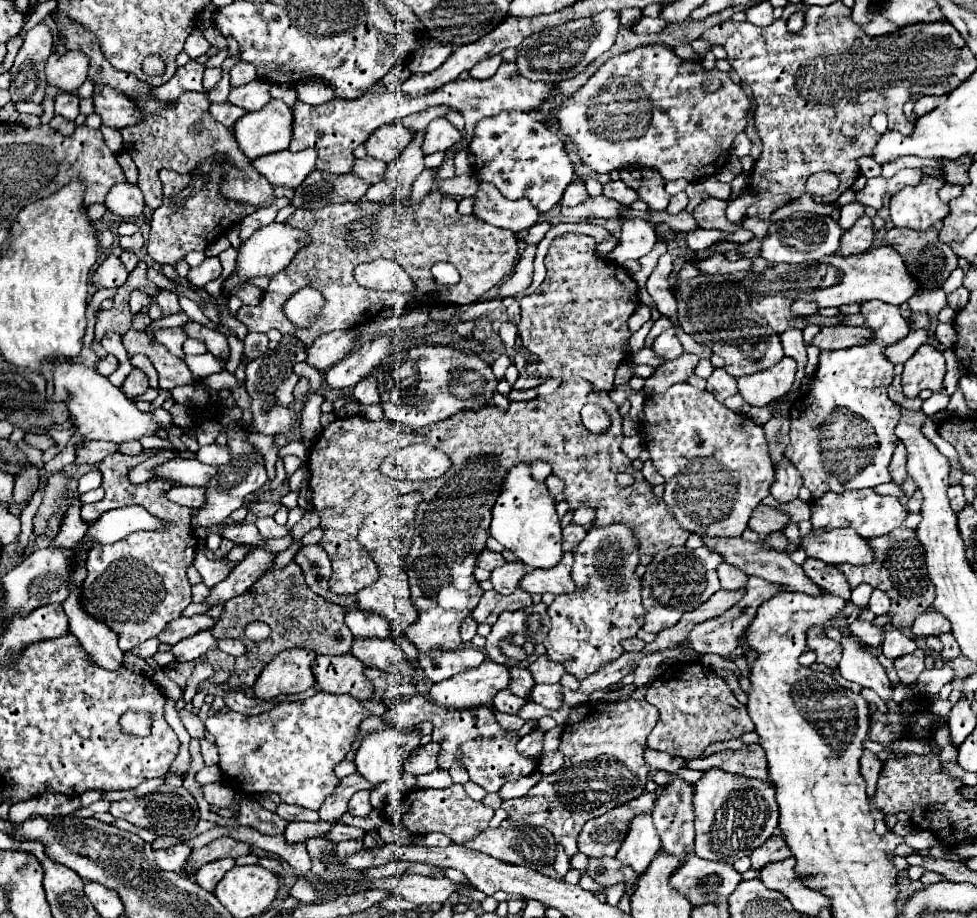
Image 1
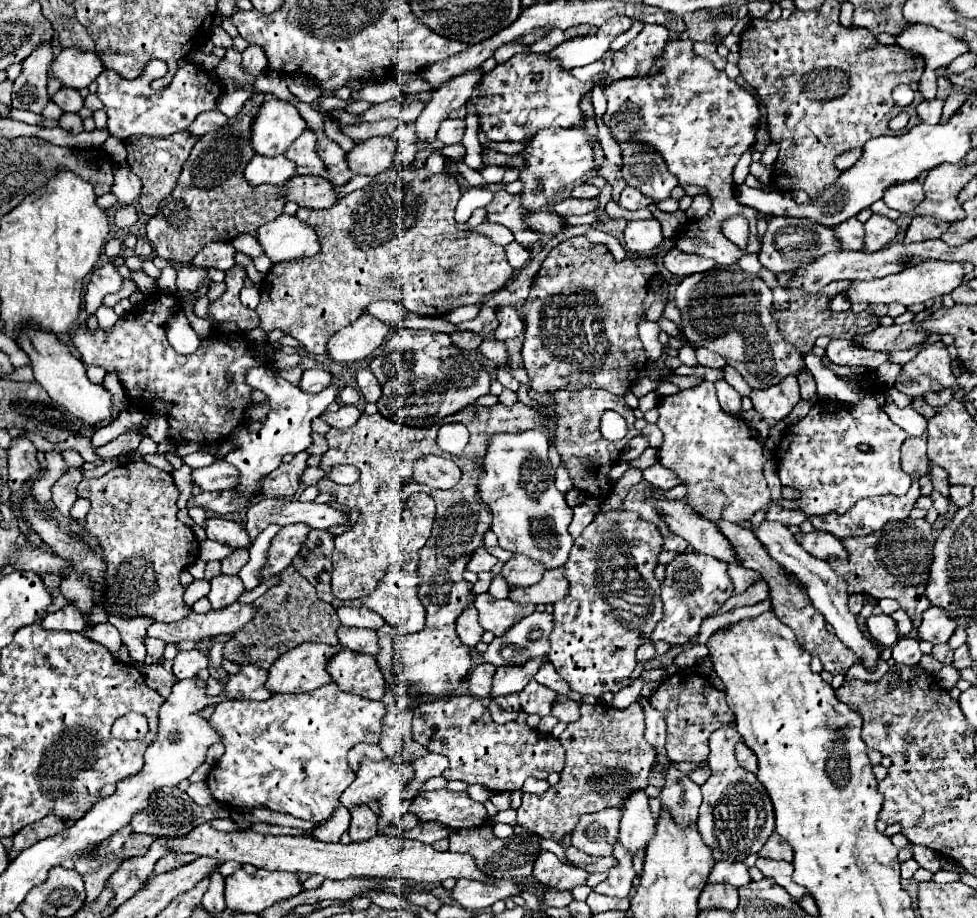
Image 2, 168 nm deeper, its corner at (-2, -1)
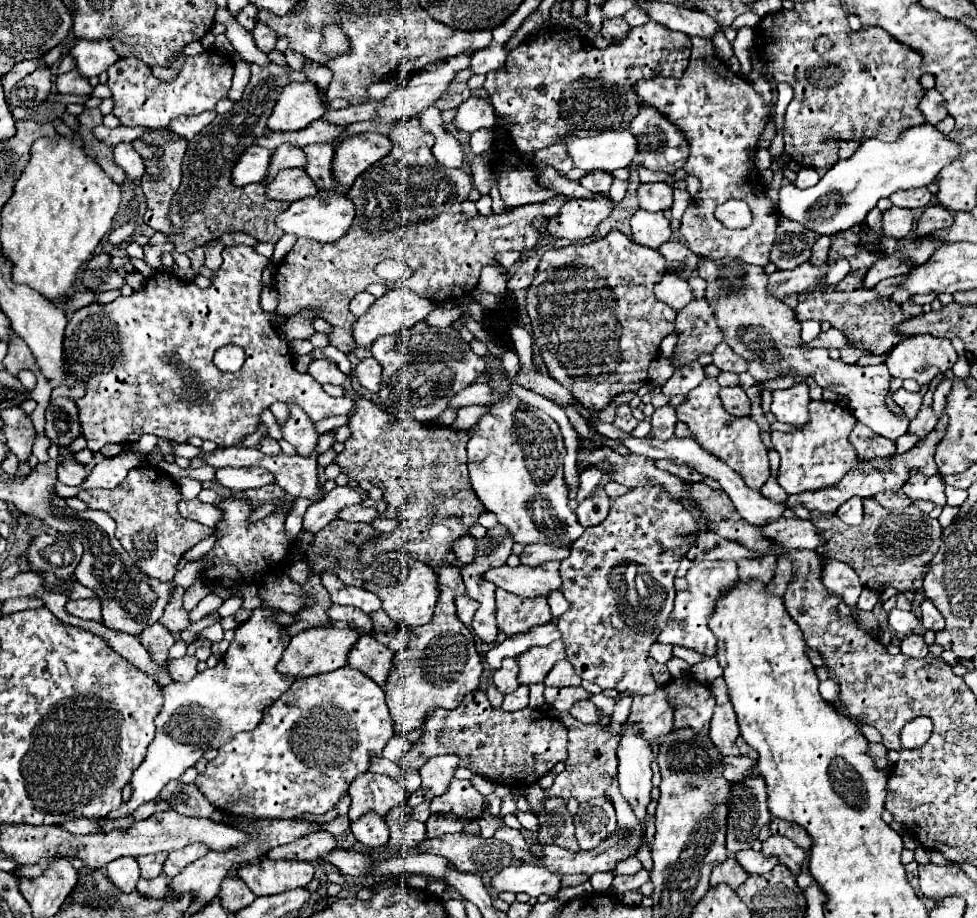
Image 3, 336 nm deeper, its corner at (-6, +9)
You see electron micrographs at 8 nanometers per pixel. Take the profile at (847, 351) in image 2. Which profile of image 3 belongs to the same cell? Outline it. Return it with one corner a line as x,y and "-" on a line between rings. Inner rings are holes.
830,328
828,332
820,332
812,342
802,342
802,348
826,348
826,350
838,348
838,350
842,350
848,346
850,344
848,344
846,336
836,328

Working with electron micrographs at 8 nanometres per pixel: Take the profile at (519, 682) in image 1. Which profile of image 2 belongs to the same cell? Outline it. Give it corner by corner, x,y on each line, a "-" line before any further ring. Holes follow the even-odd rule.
530,680
528,686
518,696
520,696
522,710
526,714
548,716
550,708
552,708
552,702
556,698
556,692
550,690
550,688
546,688
546,686
540,686
536,680

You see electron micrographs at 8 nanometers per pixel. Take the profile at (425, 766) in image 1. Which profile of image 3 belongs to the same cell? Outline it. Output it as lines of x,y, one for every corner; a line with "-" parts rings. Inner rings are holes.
436,756
432,760
428,760
428,764
424,764
424,768
420,768
420,776
422,776
420,790
414,792
406,802
410,806
416,806
424,800
442,796
448,790
456,768
458,768
456,756

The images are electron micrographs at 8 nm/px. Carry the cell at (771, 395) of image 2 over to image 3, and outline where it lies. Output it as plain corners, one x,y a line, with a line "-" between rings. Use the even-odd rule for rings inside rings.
796,384
788,390
776,390
772,398
774,400
770,412
776,416
778,422
790,424
796,430
804,428
810,422
810,414
808,414
810,396
806,384

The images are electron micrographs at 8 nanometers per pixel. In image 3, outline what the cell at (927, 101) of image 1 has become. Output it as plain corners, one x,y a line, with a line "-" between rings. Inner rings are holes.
926,90
926,94
924,94
924,98
920,100
918,108
920,108
920,112
924,114
924,122
926,122
926,124
938,124
940,120
944,120
944,118
948,116
944,98
942,98
940,92
936,92
936,90

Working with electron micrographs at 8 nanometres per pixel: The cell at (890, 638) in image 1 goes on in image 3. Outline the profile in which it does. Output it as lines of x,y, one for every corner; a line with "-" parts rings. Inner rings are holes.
910,634
902,640
900,644
902,654
912,656
912,658
924,658
928,654
928,644
924,642
924,638
920,634

